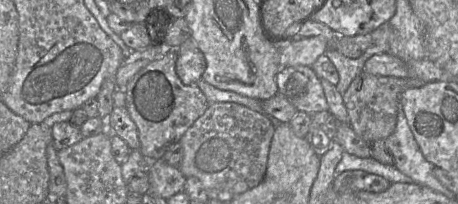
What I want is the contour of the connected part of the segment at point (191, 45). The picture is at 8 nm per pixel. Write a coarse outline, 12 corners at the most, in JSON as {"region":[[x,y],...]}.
{"region":[[192,38],[176,50],[176,74],[183,84],[197,83],[206,67]]}

